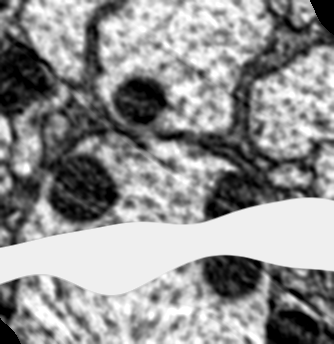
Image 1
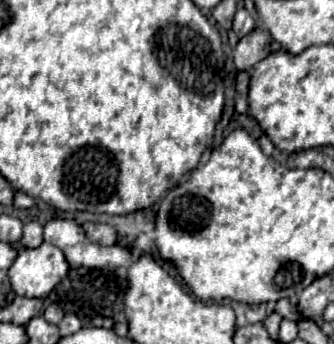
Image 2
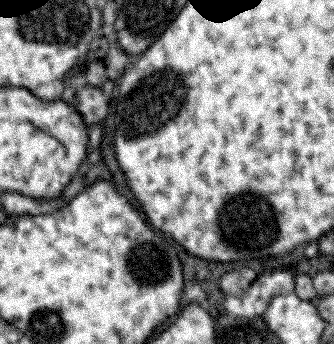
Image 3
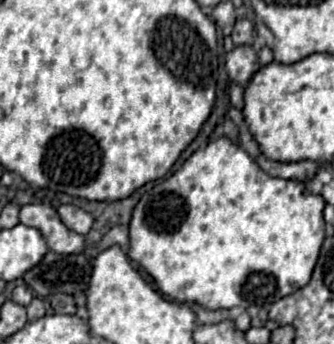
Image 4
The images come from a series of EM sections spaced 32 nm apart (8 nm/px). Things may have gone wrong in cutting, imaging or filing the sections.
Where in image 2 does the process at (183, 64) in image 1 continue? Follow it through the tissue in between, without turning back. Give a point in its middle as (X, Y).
(244, 228)

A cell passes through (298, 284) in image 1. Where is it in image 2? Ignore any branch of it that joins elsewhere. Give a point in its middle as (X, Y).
(222, 13)

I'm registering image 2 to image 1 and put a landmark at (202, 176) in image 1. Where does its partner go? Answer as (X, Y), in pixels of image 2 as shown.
(193, 115)

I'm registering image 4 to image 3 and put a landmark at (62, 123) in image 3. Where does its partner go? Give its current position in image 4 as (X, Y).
(269, 84)

